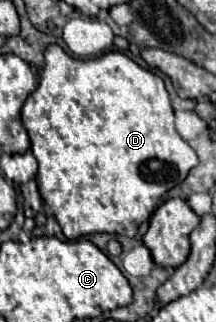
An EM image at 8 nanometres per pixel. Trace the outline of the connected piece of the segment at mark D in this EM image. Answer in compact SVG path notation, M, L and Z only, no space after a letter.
M50 44L44 52L46 64L44 70L40 74L40 84L38 88L26 98L24 106L22 106L22 124L28 130L30 136L30 144L32 144L32 154L38 160L38 174L36 174L36 182L38 182L38 190L44 198L46 204L50 204L54 208L54 218L58 220L64 236L68 240L76 240L80 236L86 234L94 234L94 232L106 232L106 234L122 234L122 236L134 236L138 232L138 226L142 222L146 222L150 218L150 214L154 212L154 208L160 204L162 196L172 190L174 186L178 186L188 172L198 164L198 156L196 152L188 146L188 142L184 142L180 138L180 134L174 128L174 112L172 112L172 104L164 86L164 80L160 76L156 76L154 72L138 66L134 60L130 60L126 54L122 52L106 52L98 58L72 58L68 56L58 44Z

